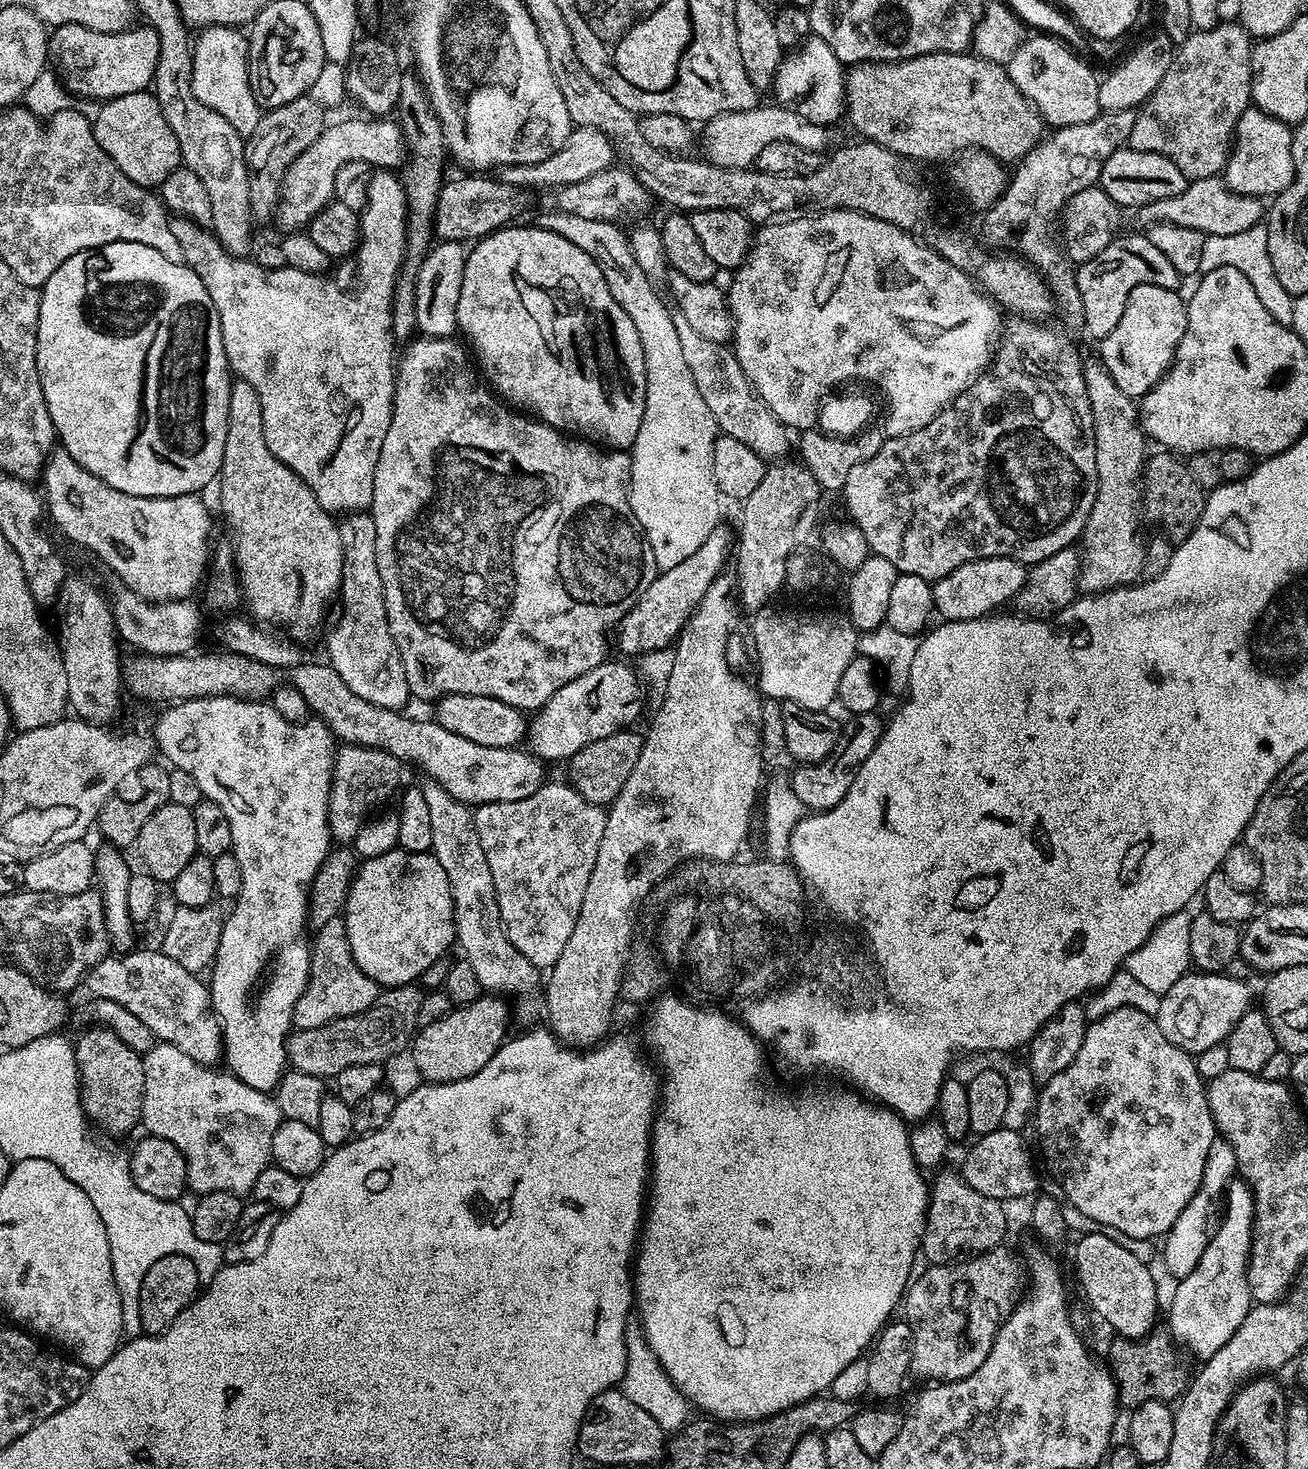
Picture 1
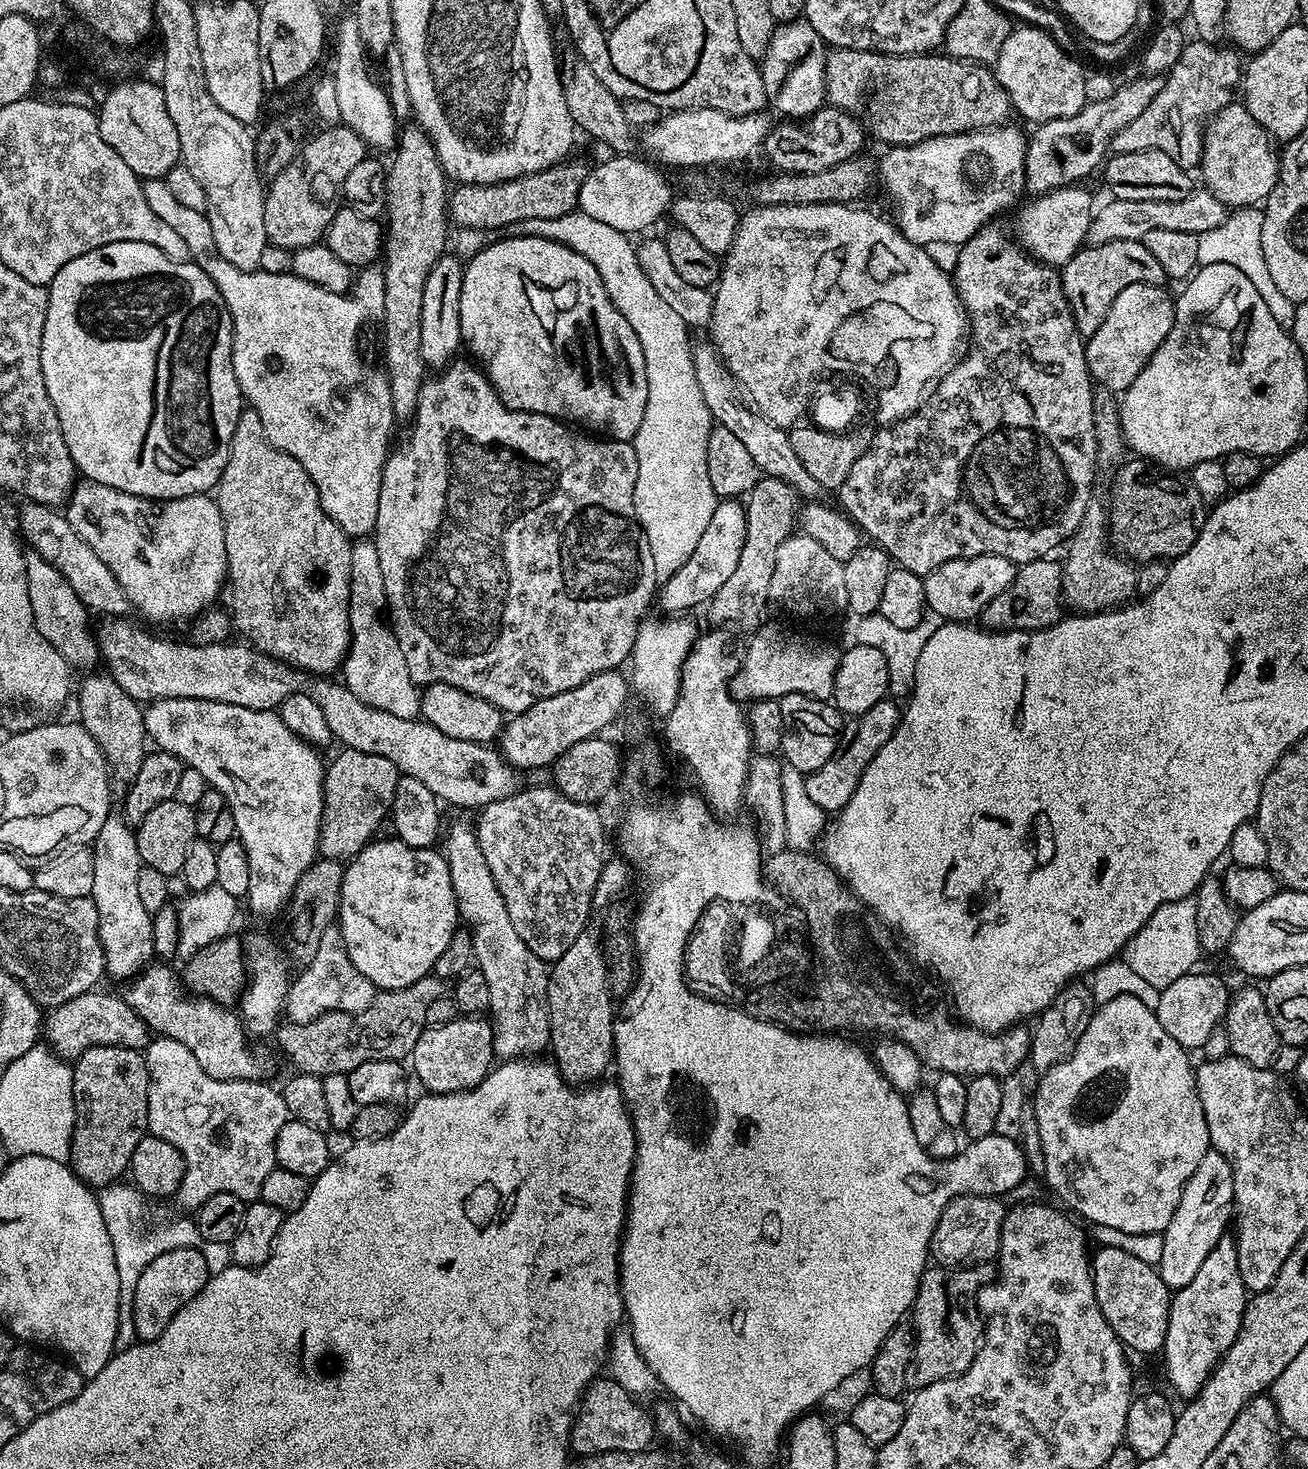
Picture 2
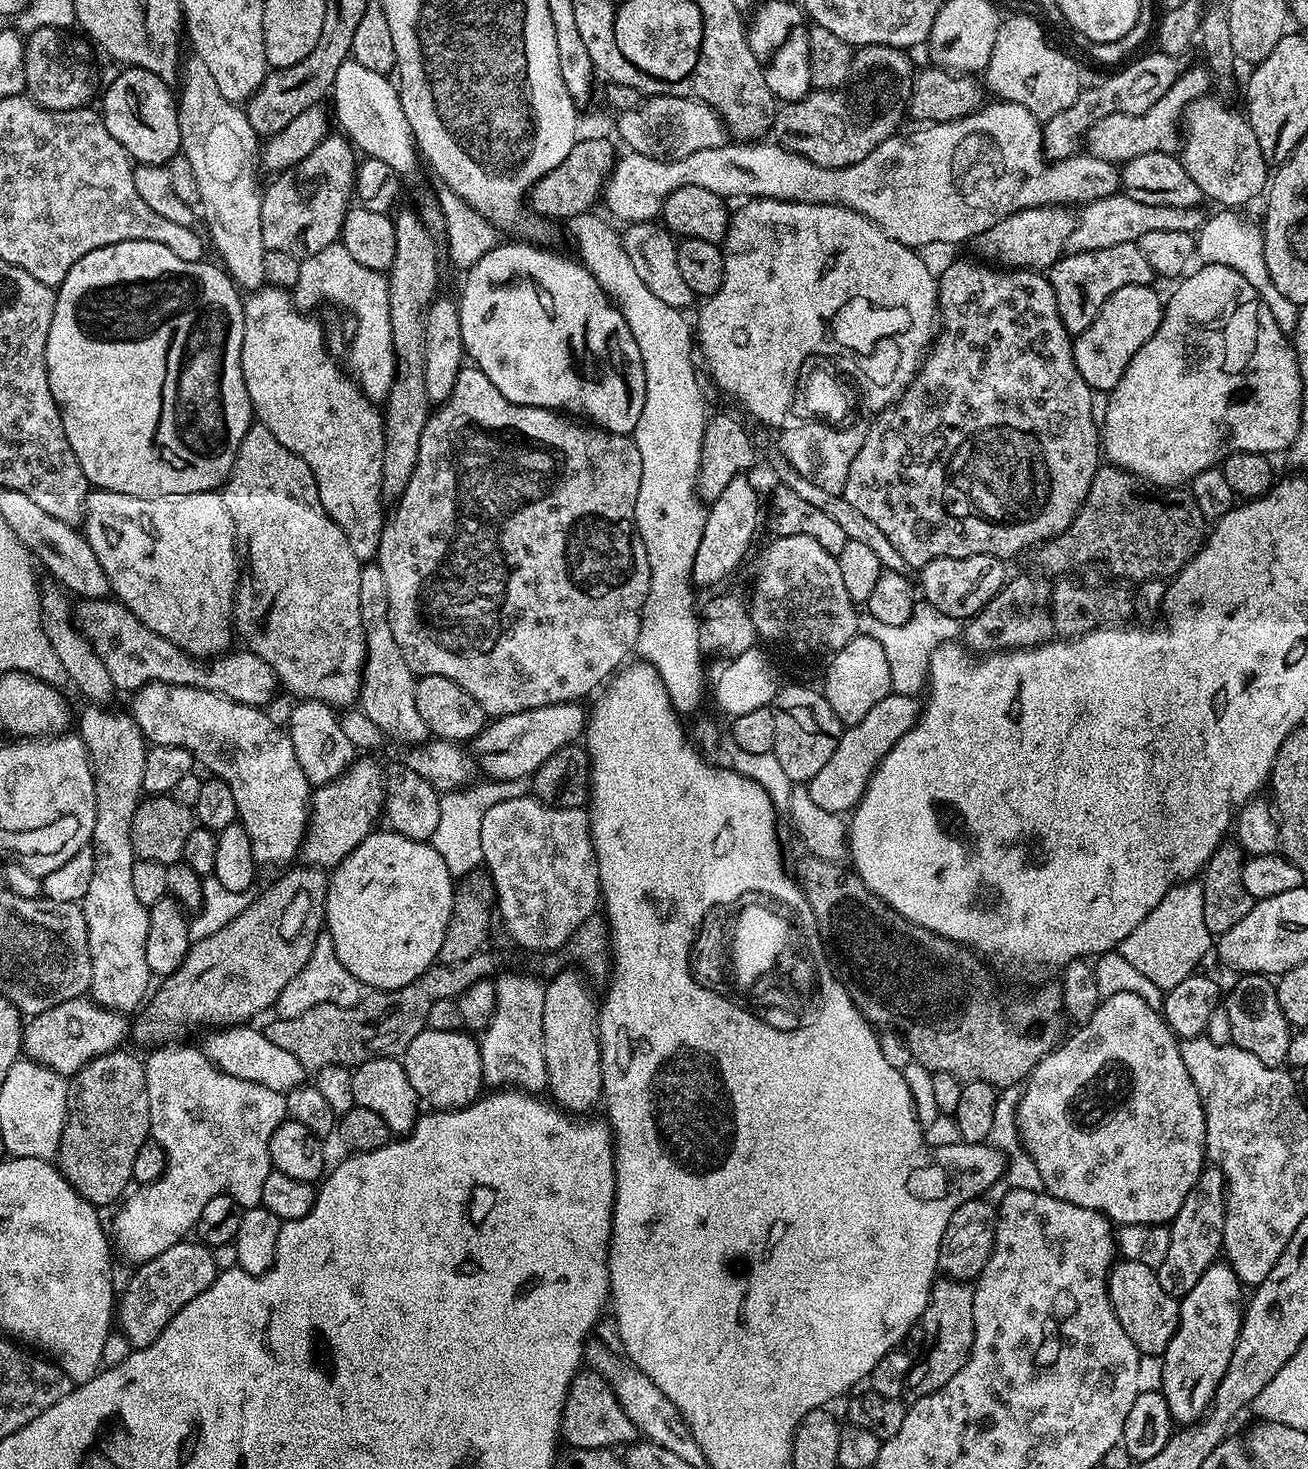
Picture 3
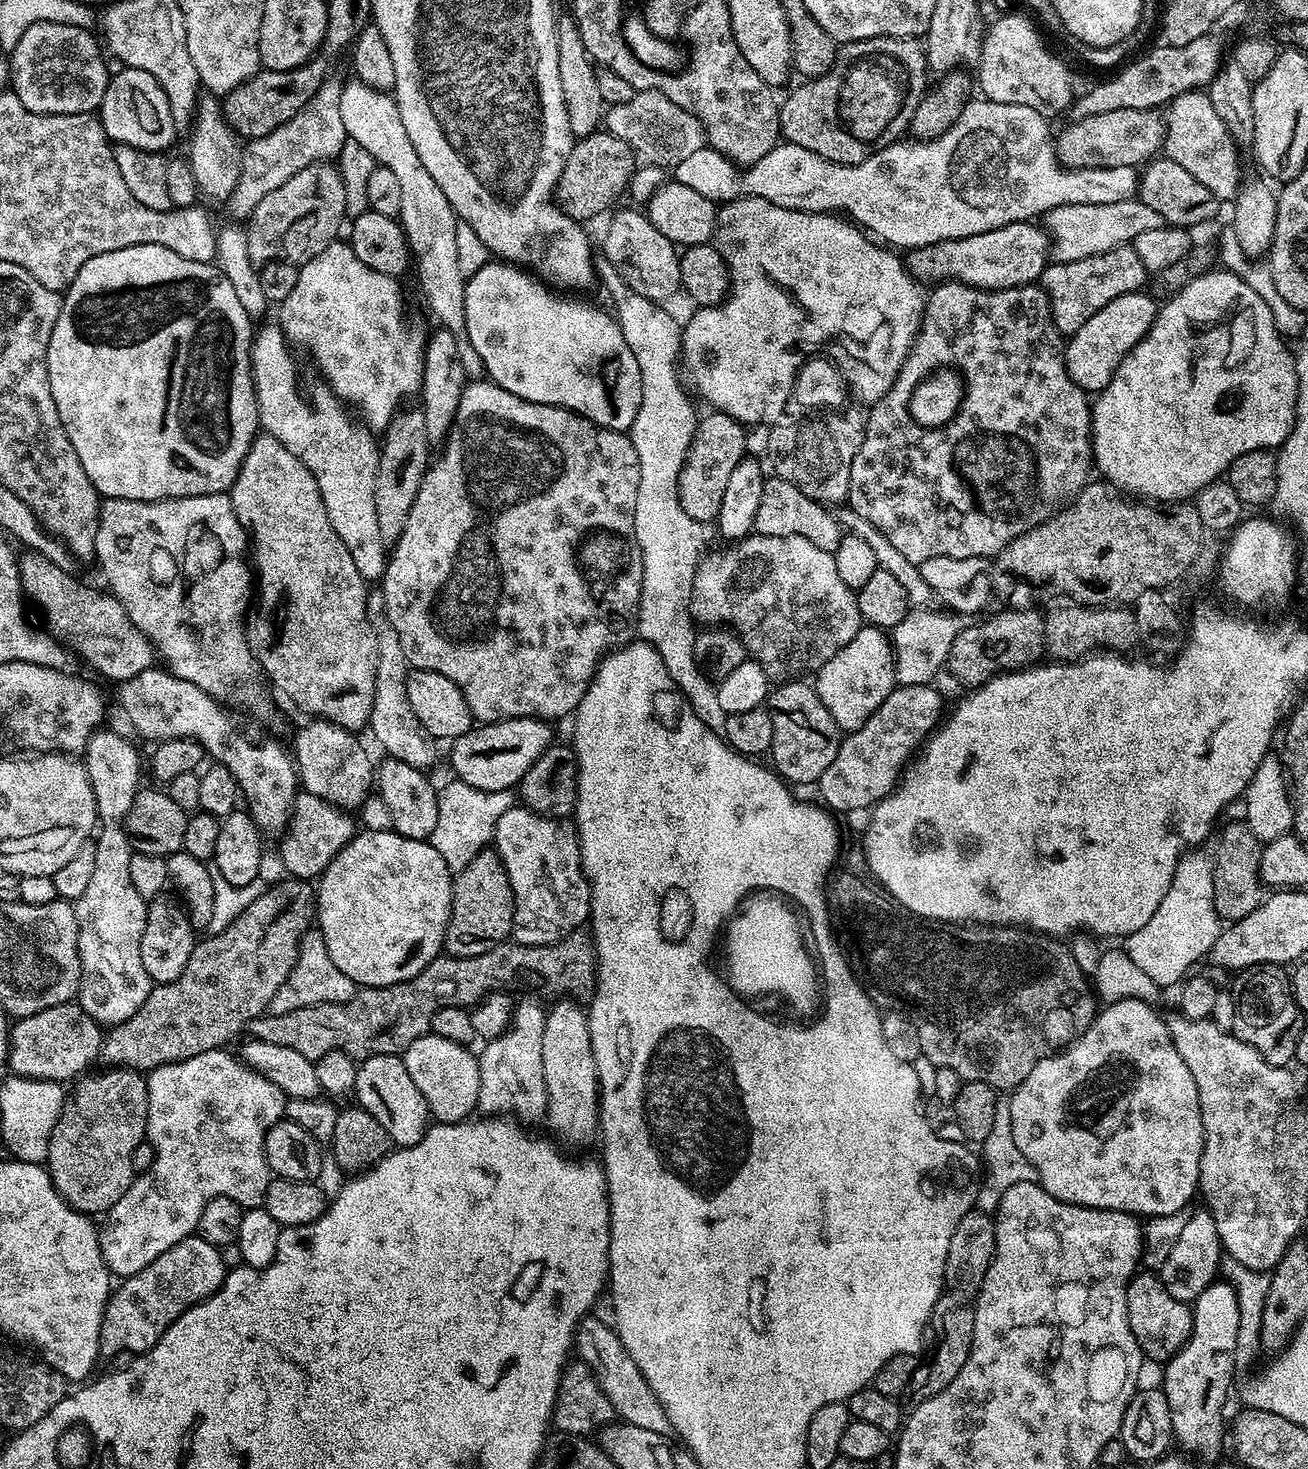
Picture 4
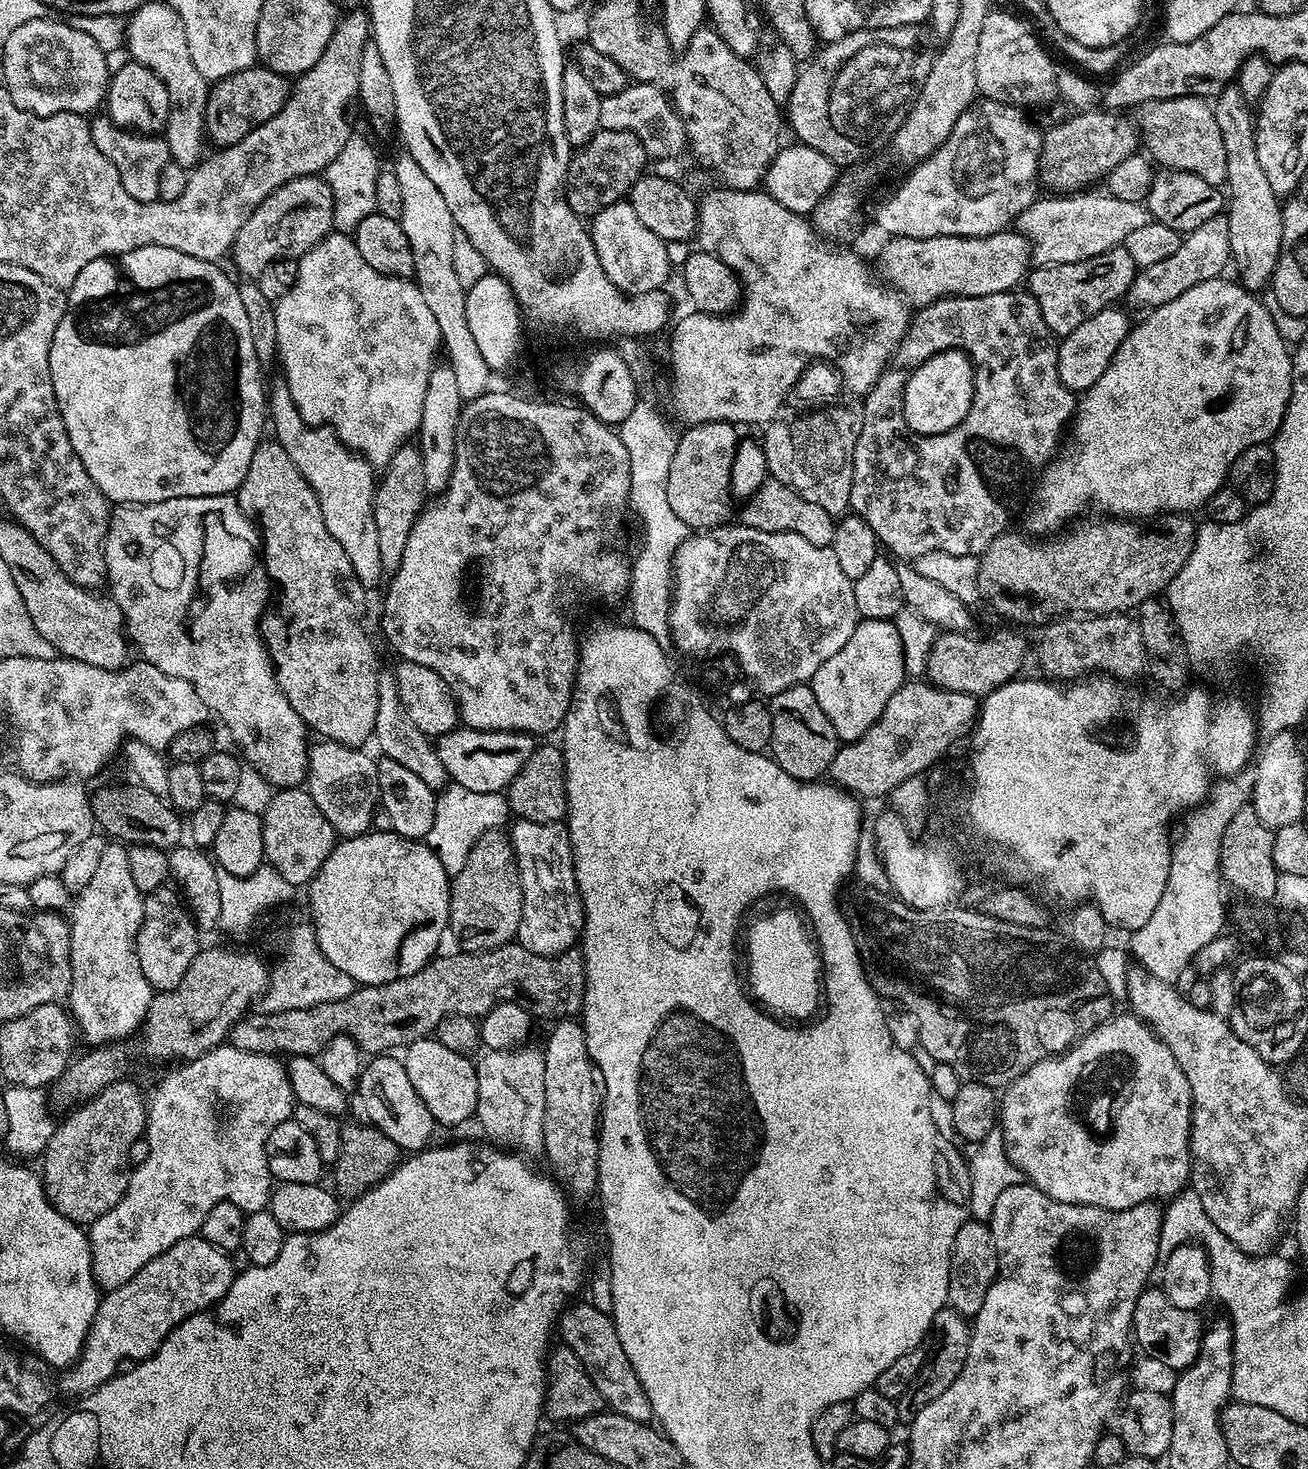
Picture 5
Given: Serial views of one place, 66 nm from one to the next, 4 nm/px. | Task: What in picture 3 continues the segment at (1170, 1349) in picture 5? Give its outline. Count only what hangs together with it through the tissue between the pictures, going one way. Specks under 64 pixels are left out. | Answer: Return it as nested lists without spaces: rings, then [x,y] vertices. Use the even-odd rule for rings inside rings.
[[[1121,1259],[1109,1275],[1108,1297],[1122,1330],[1130,1334],[1137,1350],[1146,1356],[1163,1357],[1180,1325],[1180,1300],[1162,1290],[1155,1267],[1144,1260]]]

